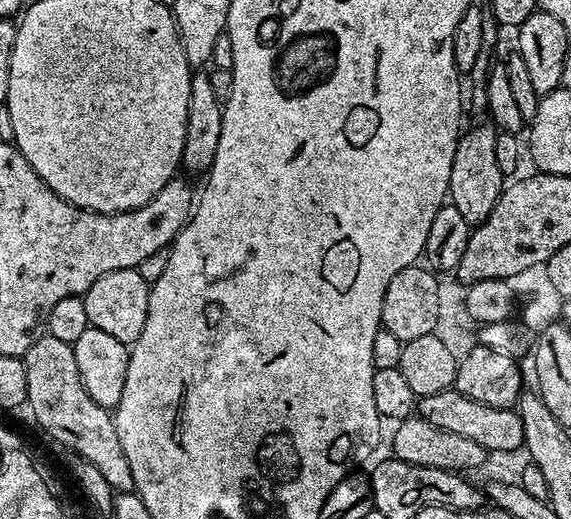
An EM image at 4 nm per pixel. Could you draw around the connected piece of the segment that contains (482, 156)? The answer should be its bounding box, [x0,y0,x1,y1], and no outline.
[448,123,503,226]

